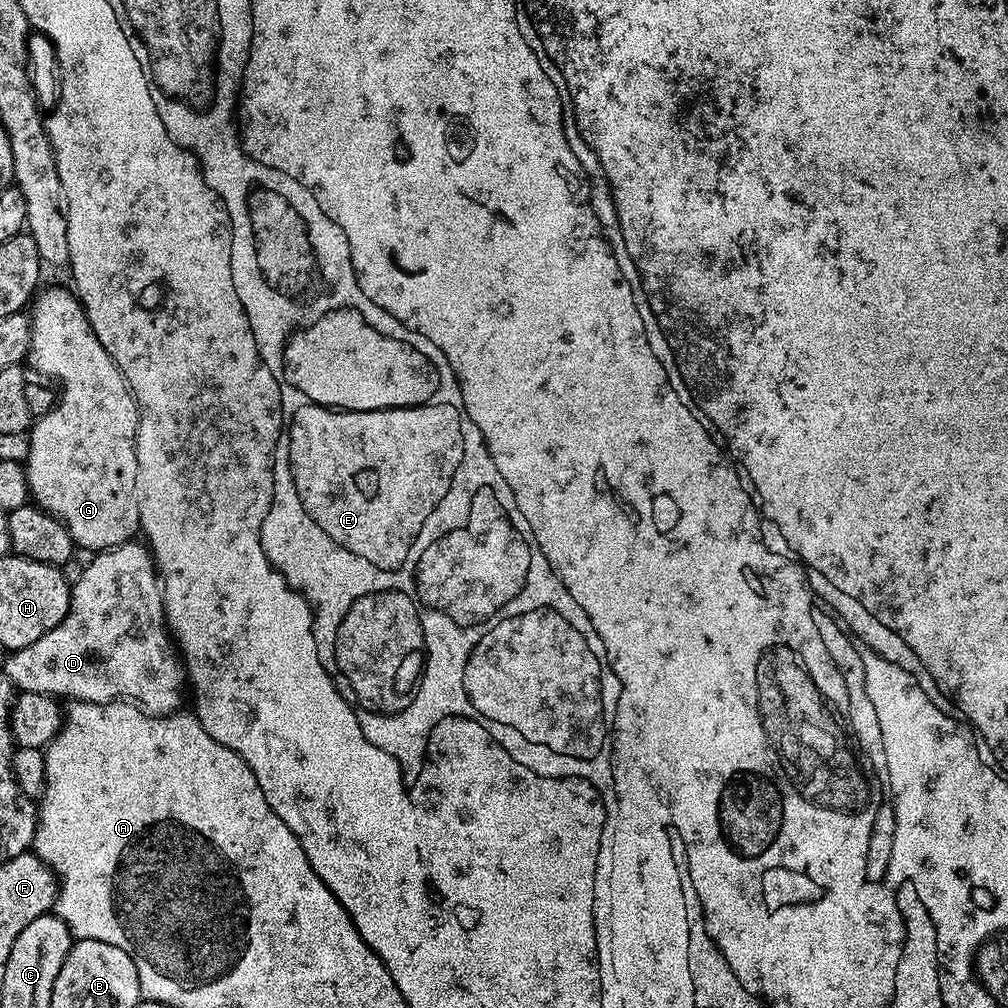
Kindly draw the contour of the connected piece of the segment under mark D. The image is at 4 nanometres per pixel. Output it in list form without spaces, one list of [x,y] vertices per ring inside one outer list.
[[[129,542],[127,544],[119,544],[113,548],[105,548],[97,551],[92,561],[87,561],[82,570],[82,578],[78,578],[78,582],[71,585],[72,597],[70,598],[70,606],[66,618],[62,618],[62,622],[58,622],[58,626],[54,626],[54,630],[50,630],[46,634],[42,634],[42,638],[38,638],[38,642],[30,642],[30,646],[15,649],[2,664],[2,671],[8,675],[9,682],[12,683],[13,689],[20,692],[33,692],[34,694],[46,694],[47,696],[55,696],[57,698],[65,698],[69,701],[85,700],[86,702],[94,702],[95,704],[108,704],[112,700],[127,700],[135,702],[143,711],[150,716],[171,716],[172,713],[181,711],[183,702],[186,700],[186,673],[184,670],[183,659],[178,655],[177,645],[174,643],[168,631],[168,617],[164,614],[164,589],[160,579],[160,573],[156,570],[156,561],[152,558],[152,553],[147,543]]]

